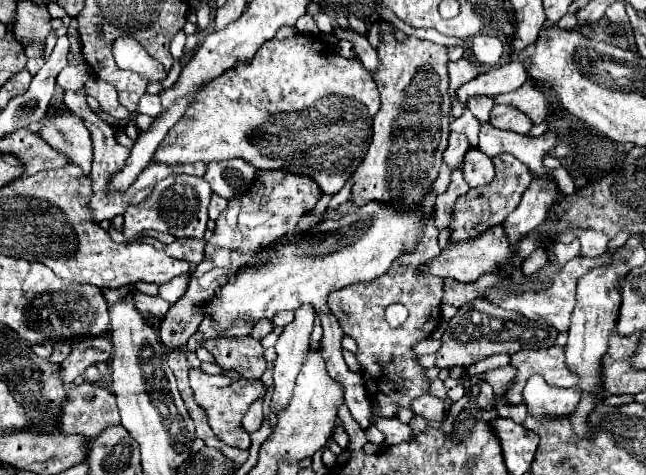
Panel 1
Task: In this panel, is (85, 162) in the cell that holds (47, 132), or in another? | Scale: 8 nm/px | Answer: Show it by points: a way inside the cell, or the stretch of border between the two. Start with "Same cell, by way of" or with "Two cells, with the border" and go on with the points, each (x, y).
Same cell, by way of (66, 148)

